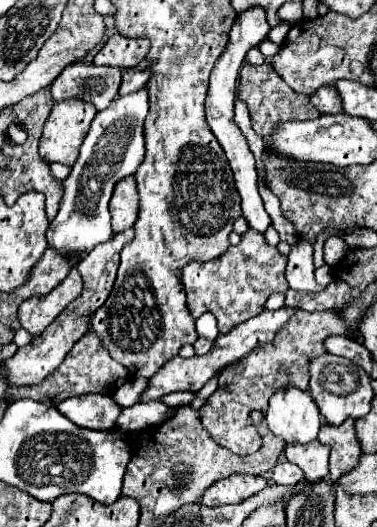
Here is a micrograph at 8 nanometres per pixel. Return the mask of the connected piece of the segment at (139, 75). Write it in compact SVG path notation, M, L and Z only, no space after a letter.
M128 70L124 76L122 76L122 84L120 84L120 90L118 94L124 96L124 94L130 94L134 90L140 90L142 86L146 86L146 80L150 78L150 72L146 70Z

